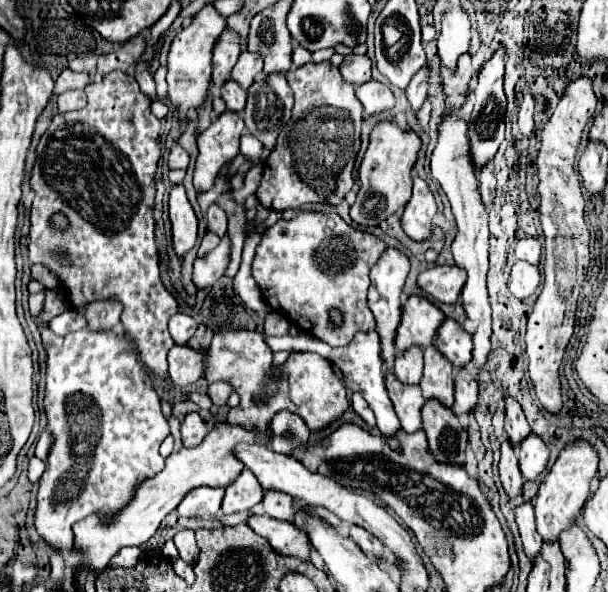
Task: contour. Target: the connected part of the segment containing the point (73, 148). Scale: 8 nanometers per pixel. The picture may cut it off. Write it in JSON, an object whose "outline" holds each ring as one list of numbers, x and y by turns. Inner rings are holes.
{"outline":[[122,71,104,75,102,83,90,83,86,87,88,105,80,111,68,111,54,117,54,127,46,131,36,147,36,161,30,175,30,187,36,195,30,209,30,233,28,233,28,259,48,267,60,281,70,305,86,305,90,301,118,301,122,303,124,333,132,337,138,347,142,363,160,379,168,381,168,351,176,345,168,333,168,317,178,313,176,297,160,281,158,249,154,243,154,175,160,159,160,119,150,111,150,99,140,91,136,79],[54,213,68,217,68,227,58,231,50,225],[62,247,72,255,70,263,58,263,46,251]]}

